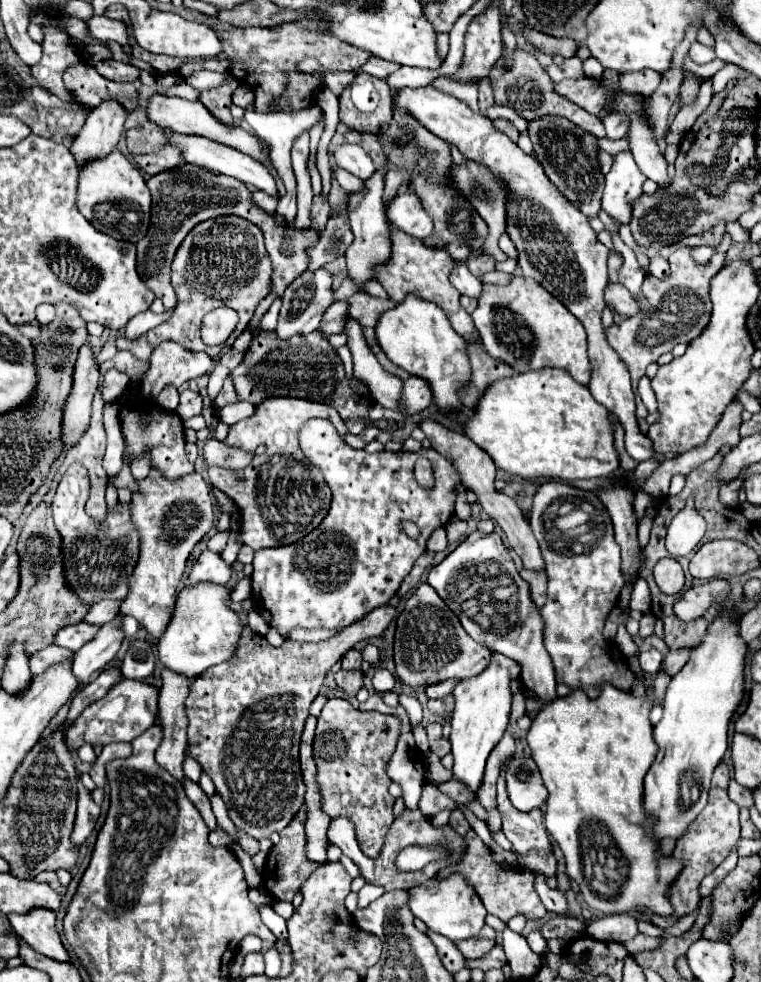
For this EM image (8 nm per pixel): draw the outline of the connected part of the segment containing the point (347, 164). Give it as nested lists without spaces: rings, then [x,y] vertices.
[[[346,142],[346,144],[338,146],[332,152],[332,156],[334,156],[334,160],[336,160],[336,164],[340,168],[348,170],[350,174],[354,174],[354,176],[358,176],[362,180],[370,178],[374,174],[374,170],[376,170],[376,166],[372,164],[370,156],[358,144],[348,144]]]

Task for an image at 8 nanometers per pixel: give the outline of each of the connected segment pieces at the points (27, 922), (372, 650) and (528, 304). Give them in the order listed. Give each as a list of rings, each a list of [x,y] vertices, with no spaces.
[[[34,908],[34,910],[28,910],[26,914],[8,914],[8,920],[14,932],[22,936],[34,950],[38,950],[48,958],[70,962],[70,956],[62,946],[60,934],[54,926],[56,912],[46,908]]]
[[[368,642],[368,644],[362,648],[362,658],[364,658],[370,666],[374,666],[374,668],[376,668],[376,666],[378,666],[378,662],[380,662],[380,660],[378,660],[378,648],[376,648],[374,644],[370,644],[370,642]]]
[[[512,276],[506,286],[484,284],[472,320],[488,354],[496,360],[504,360],[516,372],[550,366],[566,370],[580,384],[588,384],[590,362],[584,326],[562,306],[562,302],[532,278]]]

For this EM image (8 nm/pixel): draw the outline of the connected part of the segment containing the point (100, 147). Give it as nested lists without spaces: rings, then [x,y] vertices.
[[[114,98],[102,100],[100,106],[90,112],[84,128],[70,148],[78,166],[110,154],[122,136],[126,114],[128,110],[120,102],[114,102]]]

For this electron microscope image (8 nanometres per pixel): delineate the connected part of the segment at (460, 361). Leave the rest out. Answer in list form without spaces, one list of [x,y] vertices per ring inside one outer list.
[[[406,294],[406,298],[380,314],[376,322],[376,340],[386,356],[402,366],[406,372],[426,378],[434,392],[434,404],[444,410],[458,410],[460,398],[456,390],[466,382],[470,382],[470,364],[466,354],[466,342],[462,336],[454,332],[446,314],[434,304],[416,294]]]

